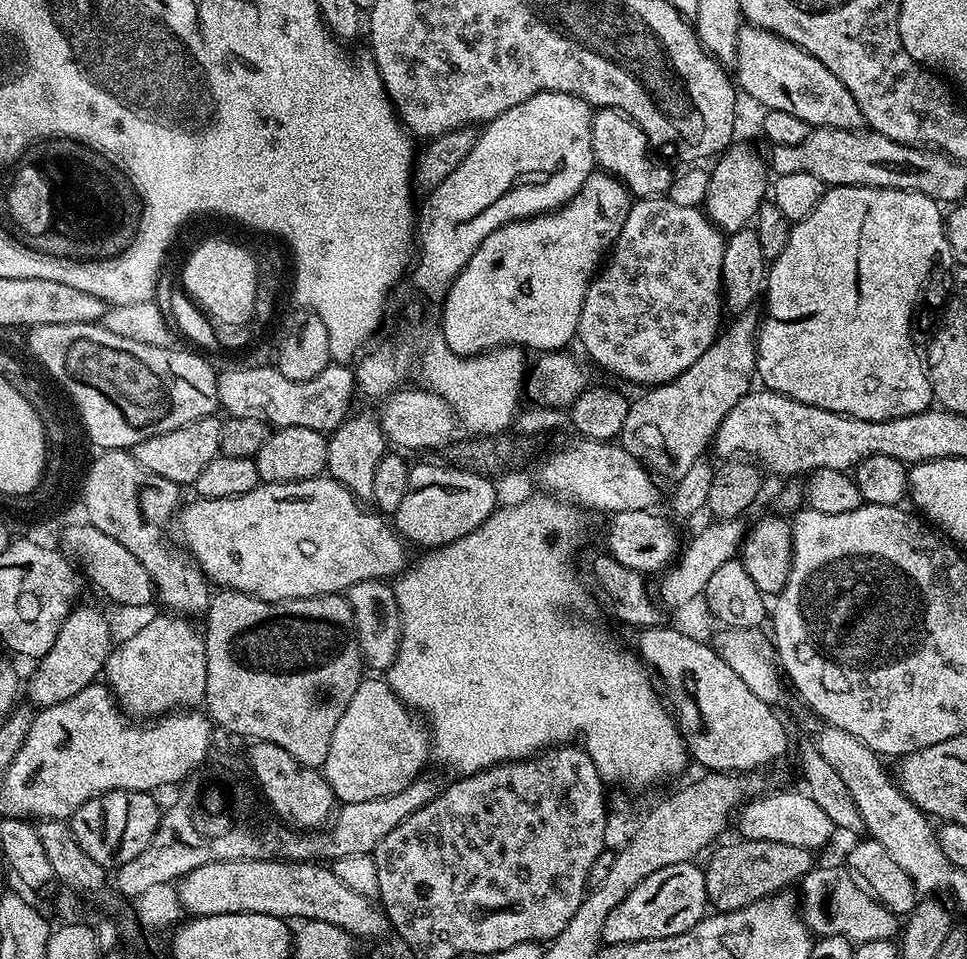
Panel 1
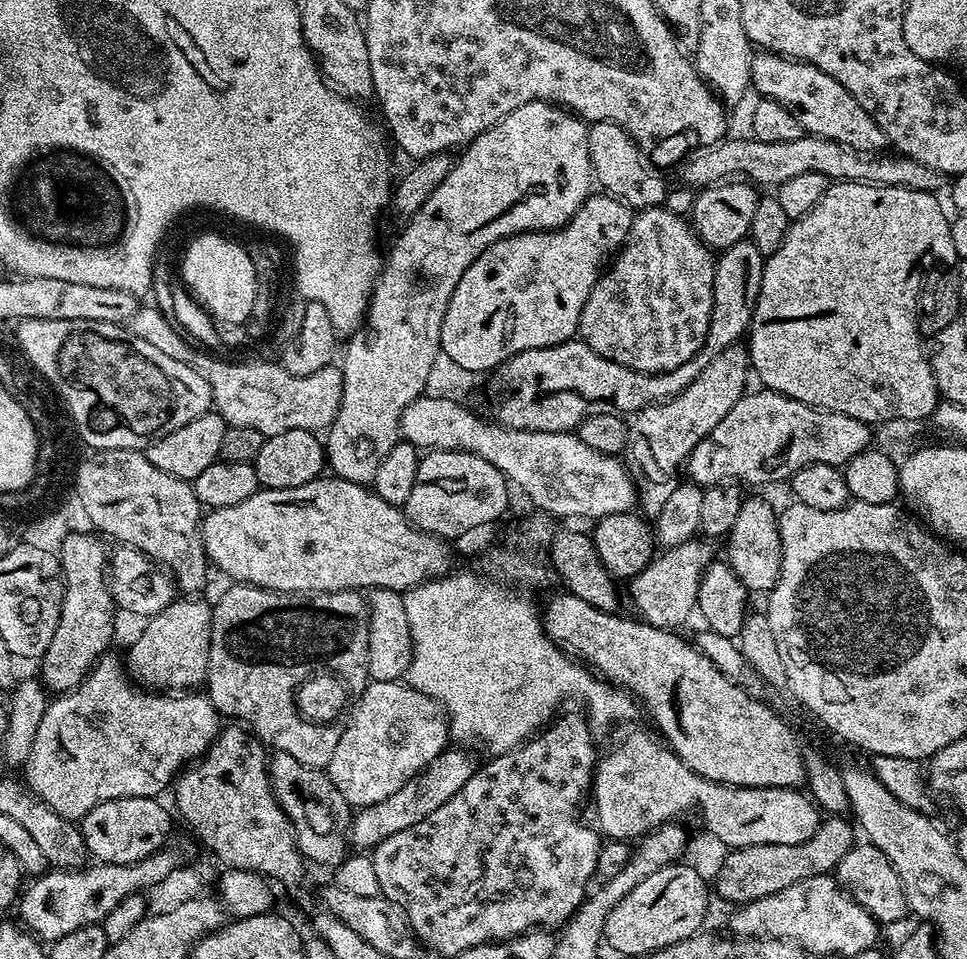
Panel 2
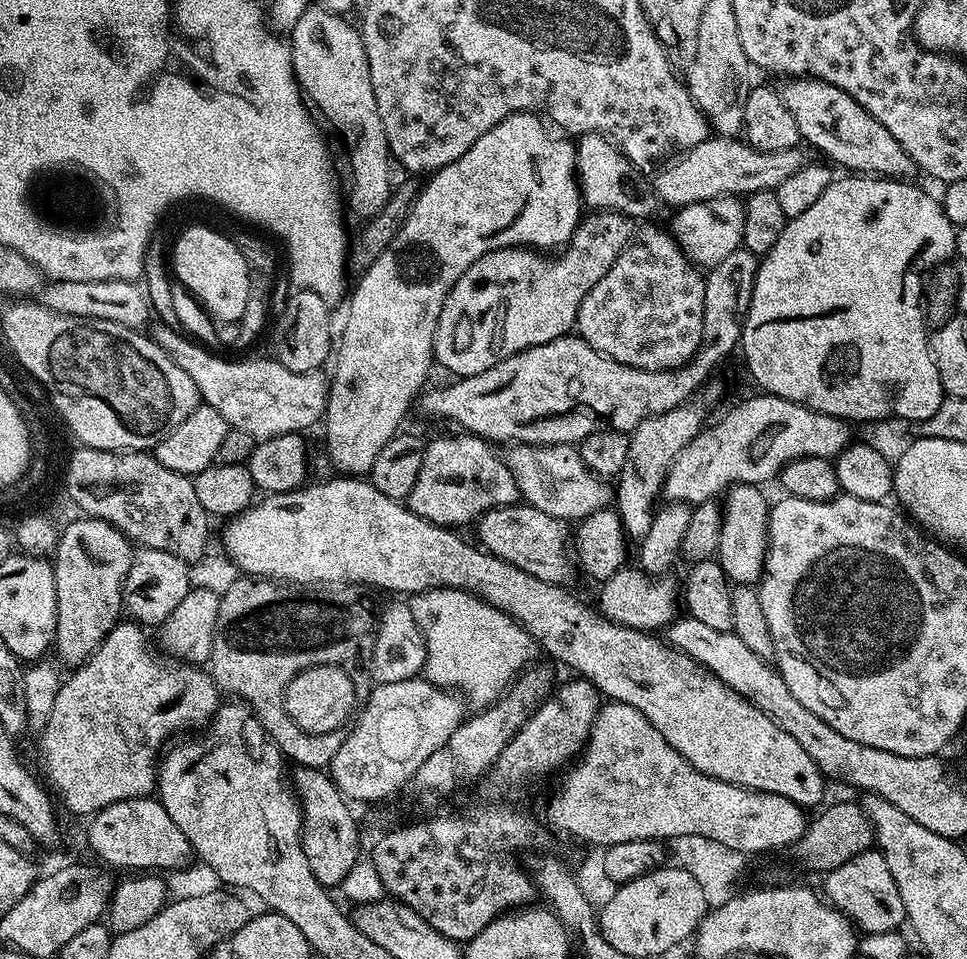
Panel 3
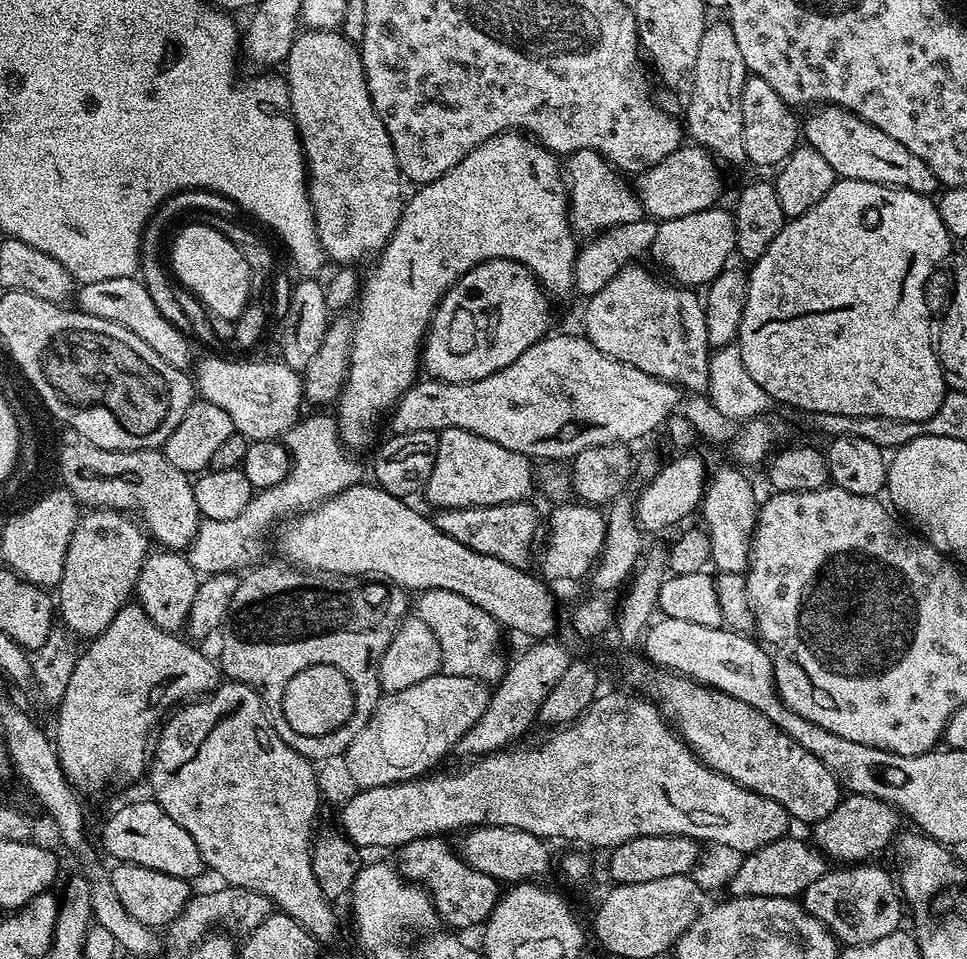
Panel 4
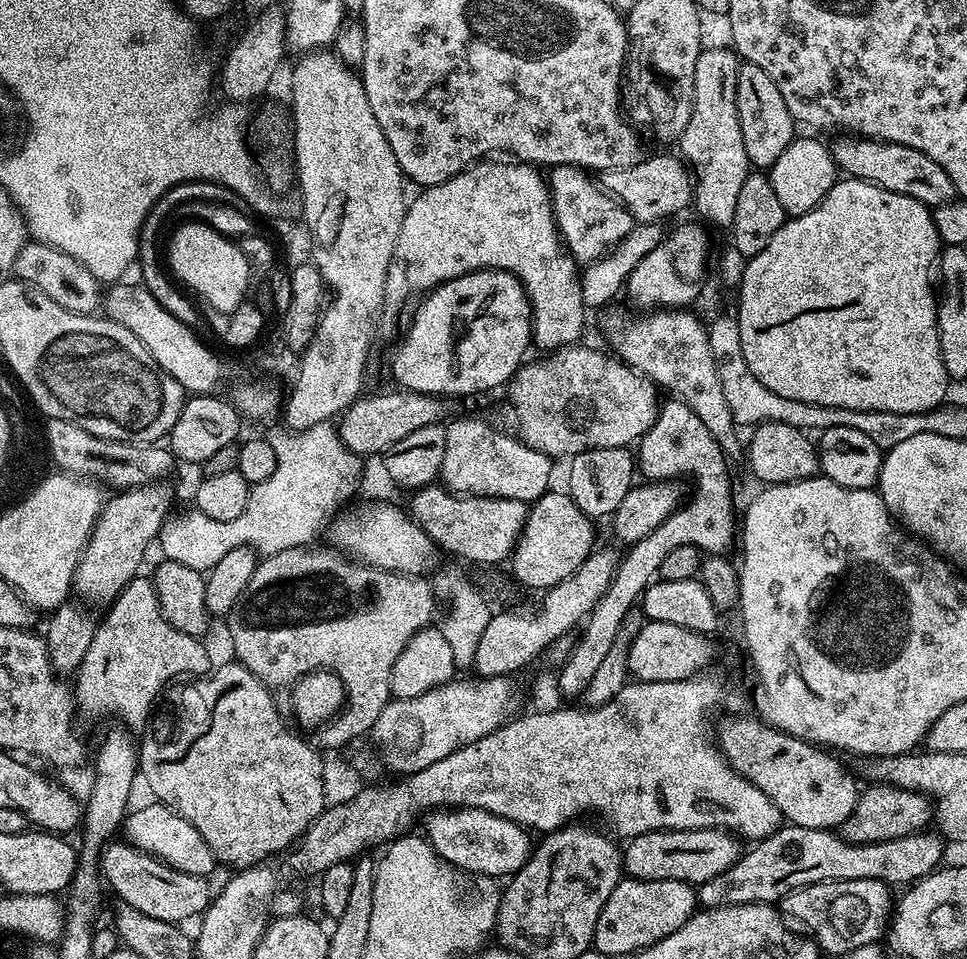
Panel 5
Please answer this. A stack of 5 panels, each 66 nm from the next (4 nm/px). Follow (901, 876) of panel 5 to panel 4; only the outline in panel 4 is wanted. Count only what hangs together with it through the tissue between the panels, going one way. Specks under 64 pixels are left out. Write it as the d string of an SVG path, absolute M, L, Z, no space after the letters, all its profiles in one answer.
M785 834L780 840L747 853L730 883L731 895L799 897L808 889L810 882L818 882L826 871L824 853L805 840L795 840L792 834Z

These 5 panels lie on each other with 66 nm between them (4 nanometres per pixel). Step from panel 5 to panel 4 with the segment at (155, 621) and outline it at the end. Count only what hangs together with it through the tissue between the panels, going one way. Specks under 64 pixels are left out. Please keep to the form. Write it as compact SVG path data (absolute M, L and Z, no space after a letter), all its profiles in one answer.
M129 602L114 614L114 622L102 634L91 637L92 645L77 655L70 686L66 686L66 694L58 705L60 713L56 716L54 733L57 758L73 788L81 793L100 792L107 784L132 784L139 776L141 779L150 760L150 737L166 713L181 702L211 694L222 683L219 663L199 652L195 643L180 638L177 633L154 626L138 602Z

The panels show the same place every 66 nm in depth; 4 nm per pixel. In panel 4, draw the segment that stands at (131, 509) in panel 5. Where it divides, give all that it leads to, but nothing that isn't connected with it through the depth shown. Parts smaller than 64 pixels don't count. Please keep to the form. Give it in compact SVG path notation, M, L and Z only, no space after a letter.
M97 508L89 511L89 516L81 515L76 522L76 529L68 543L66 562L62 566L62 578L58 585L58 616L63 627L77 638L91 638L102 634L110 622L114 622L114 614L129 603L136 587L136 579L142 570L145 558L150 555L149 537L145 529L131 515L117 512L114 508Z

